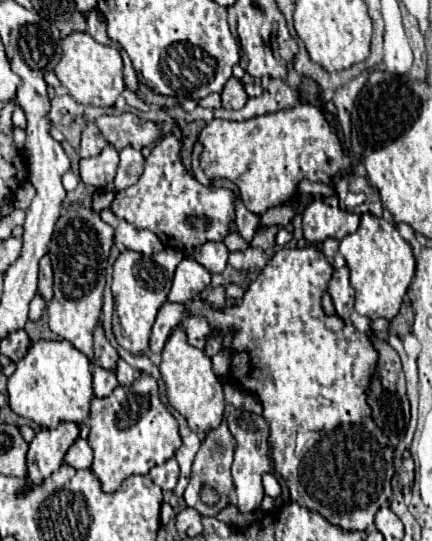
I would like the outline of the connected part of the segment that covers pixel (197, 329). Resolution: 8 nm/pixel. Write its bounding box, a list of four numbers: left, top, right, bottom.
[182,317,216,349]

